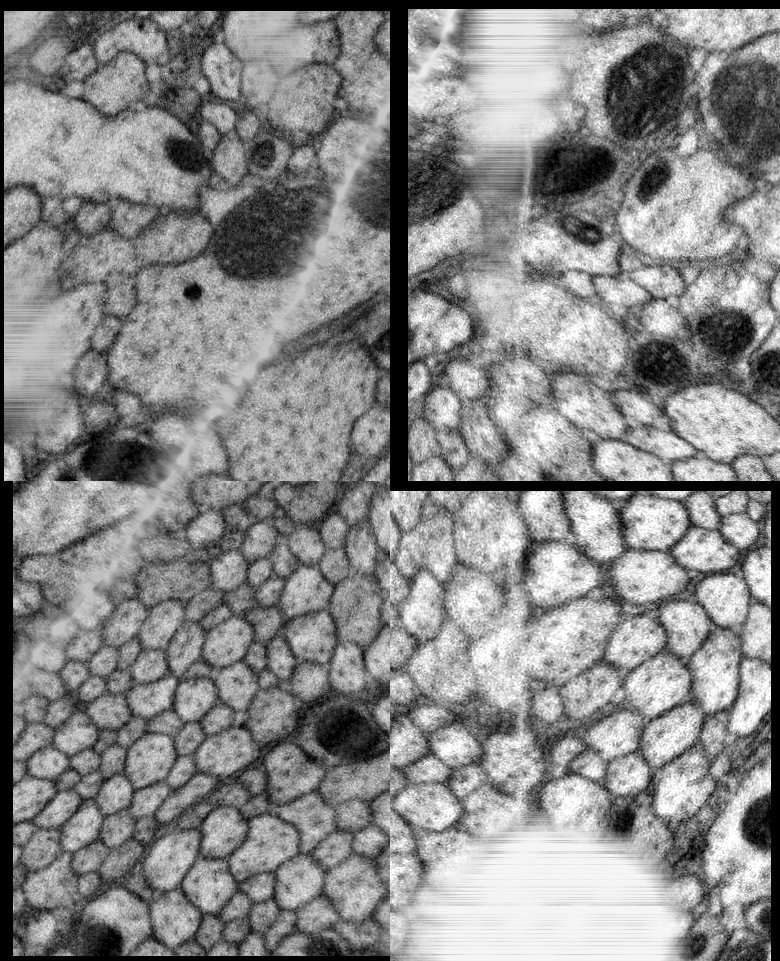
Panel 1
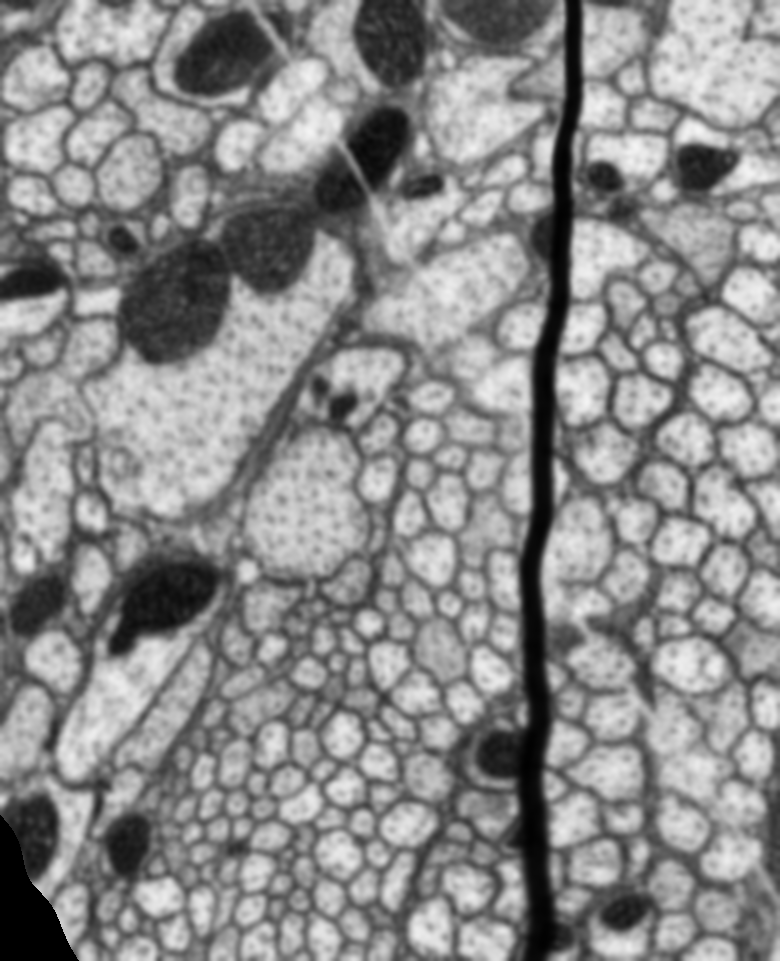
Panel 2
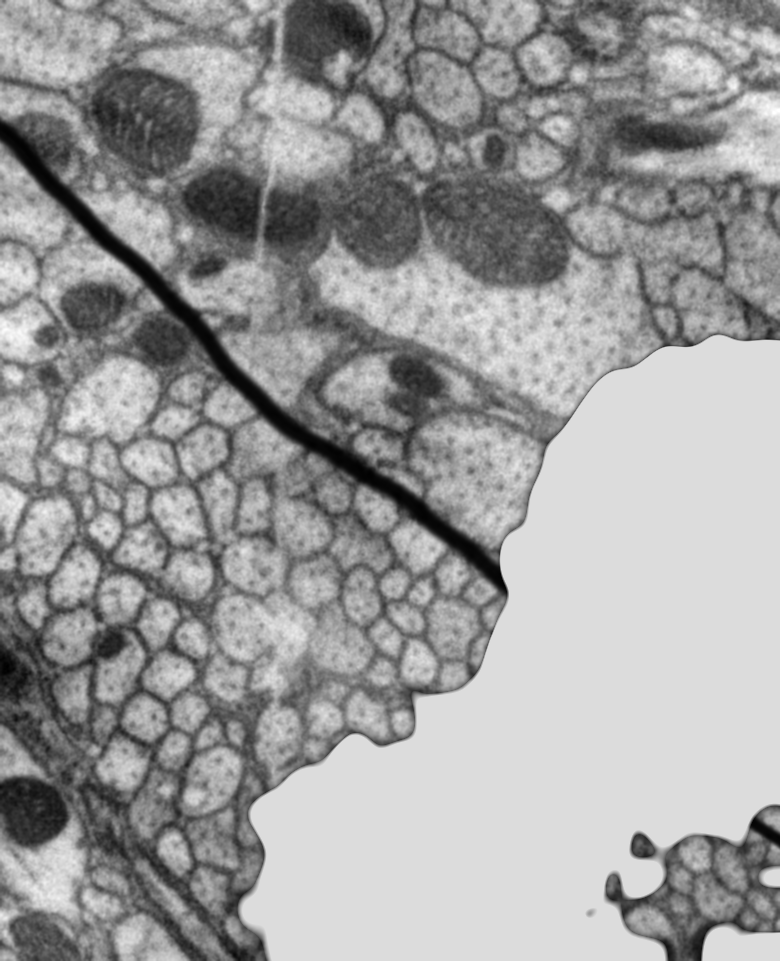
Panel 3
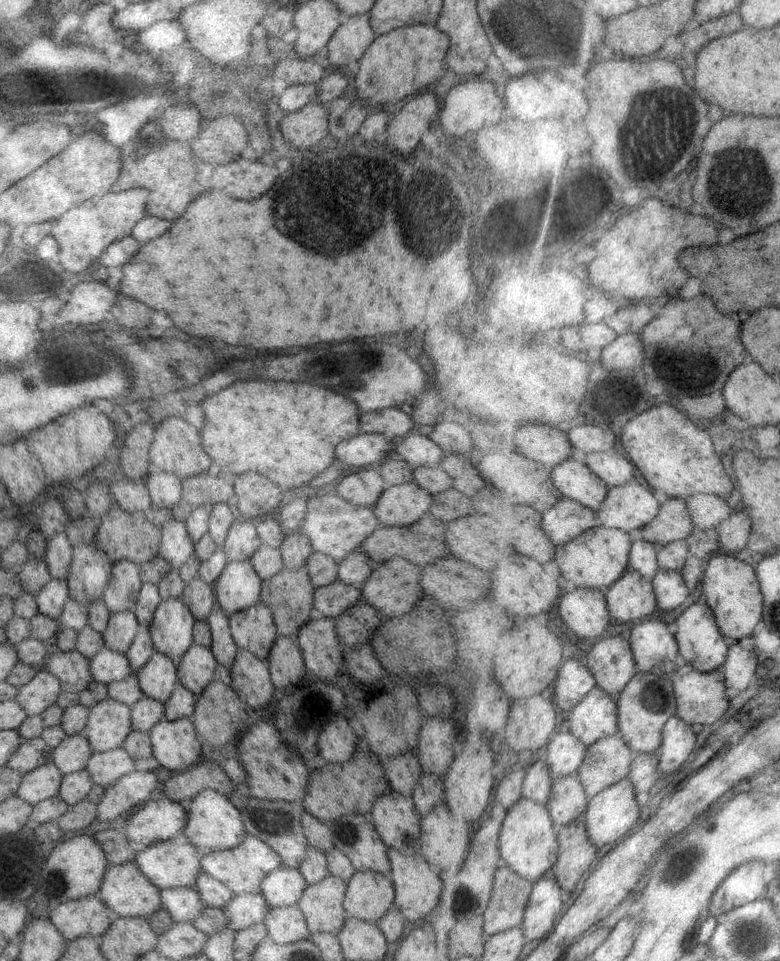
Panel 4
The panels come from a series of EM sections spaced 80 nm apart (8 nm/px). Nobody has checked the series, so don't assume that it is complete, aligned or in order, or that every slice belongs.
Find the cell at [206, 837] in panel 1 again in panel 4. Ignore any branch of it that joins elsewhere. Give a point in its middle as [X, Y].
[213, 823]

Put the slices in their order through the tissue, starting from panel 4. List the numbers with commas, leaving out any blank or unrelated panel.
4, 3, 2, 1

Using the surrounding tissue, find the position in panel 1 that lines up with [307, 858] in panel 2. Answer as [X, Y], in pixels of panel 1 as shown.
[120, 751]

